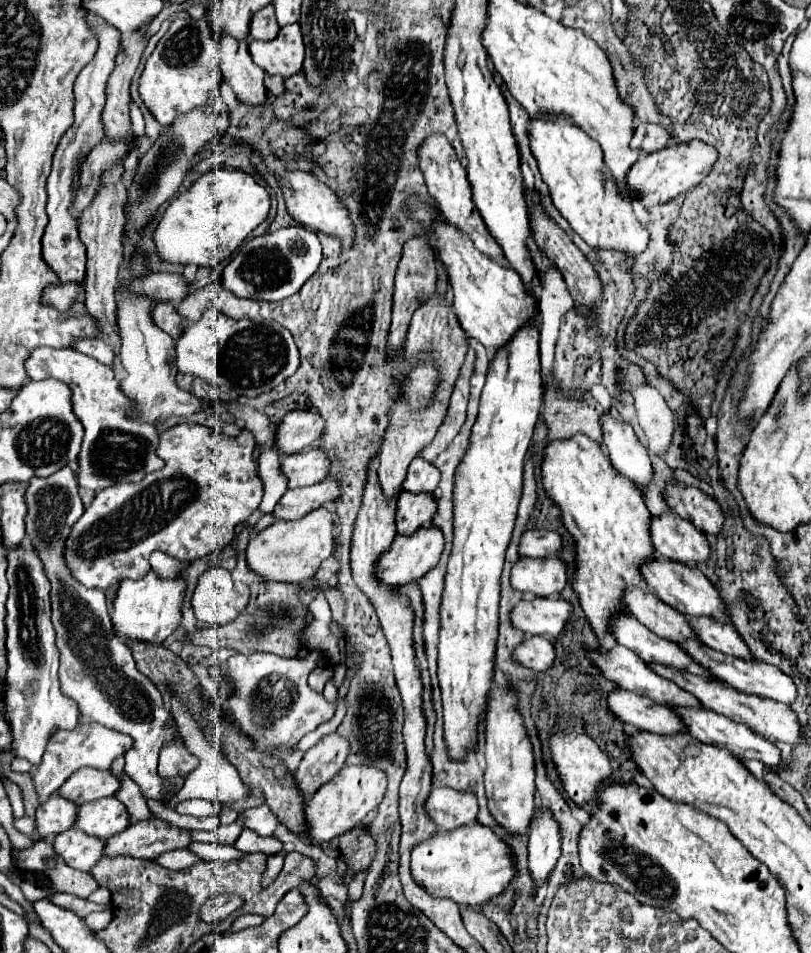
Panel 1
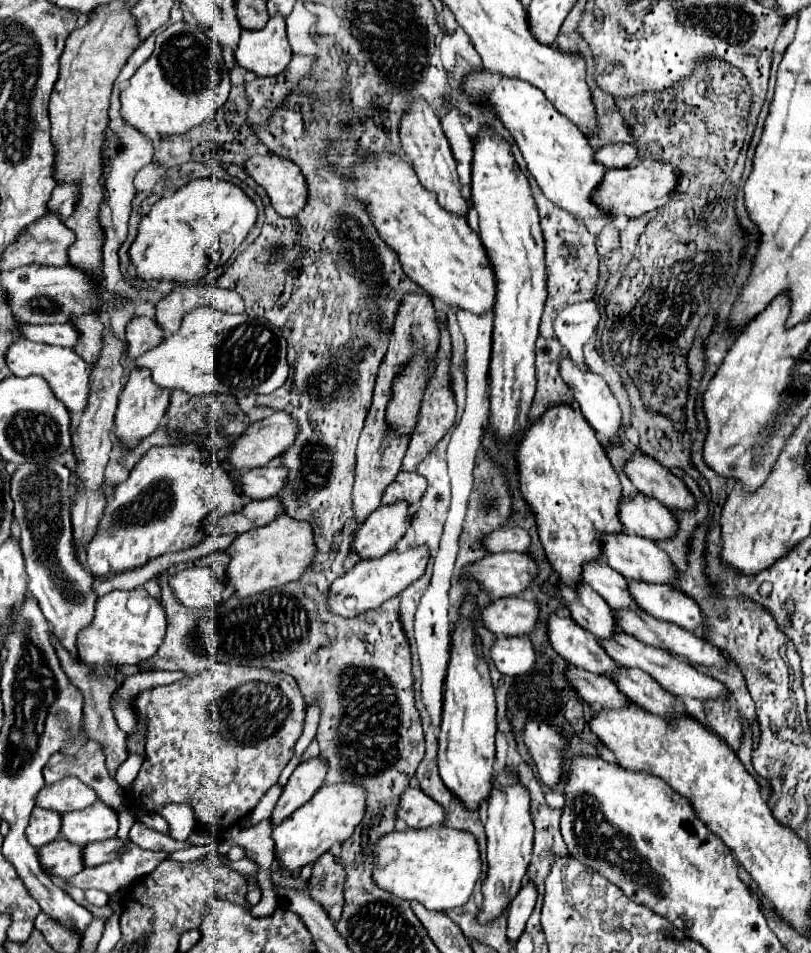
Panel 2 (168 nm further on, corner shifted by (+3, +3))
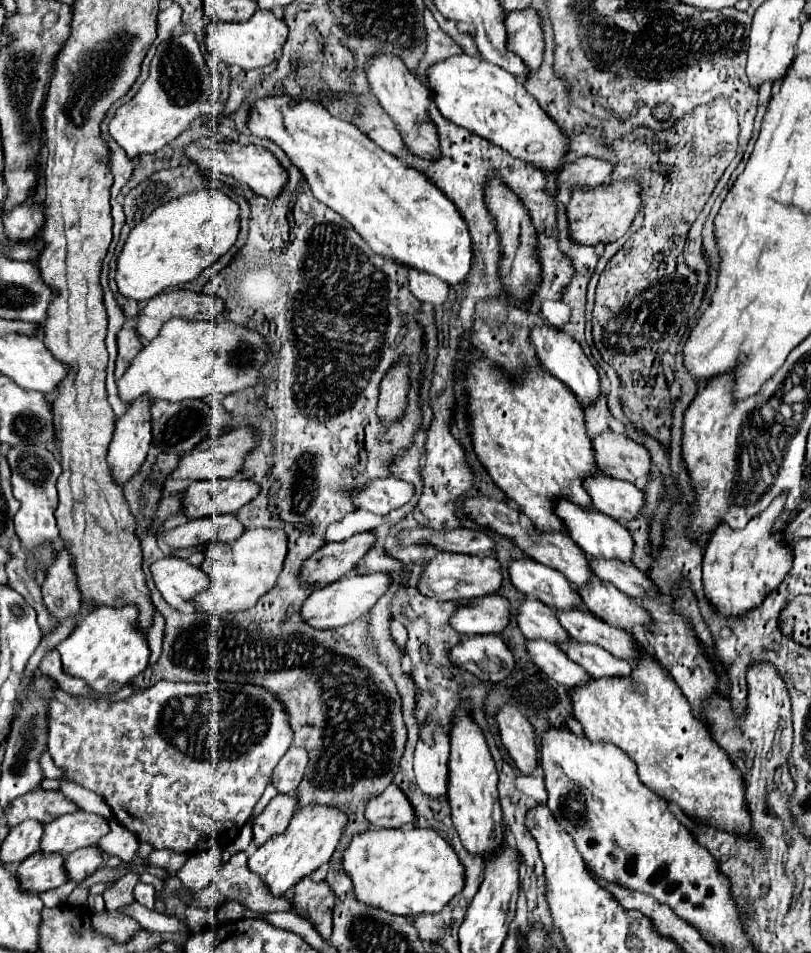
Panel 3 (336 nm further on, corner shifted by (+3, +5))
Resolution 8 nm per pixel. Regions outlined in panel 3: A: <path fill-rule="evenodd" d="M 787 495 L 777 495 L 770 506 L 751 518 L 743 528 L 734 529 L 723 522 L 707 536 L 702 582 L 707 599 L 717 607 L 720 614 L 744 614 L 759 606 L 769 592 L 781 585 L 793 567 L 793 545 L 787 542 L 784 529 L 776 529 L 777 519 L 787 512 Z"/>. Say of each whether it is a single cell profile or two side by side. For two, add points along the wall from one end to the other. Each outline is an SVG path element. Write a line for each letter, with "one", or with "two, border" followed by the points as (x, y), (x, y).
A: one

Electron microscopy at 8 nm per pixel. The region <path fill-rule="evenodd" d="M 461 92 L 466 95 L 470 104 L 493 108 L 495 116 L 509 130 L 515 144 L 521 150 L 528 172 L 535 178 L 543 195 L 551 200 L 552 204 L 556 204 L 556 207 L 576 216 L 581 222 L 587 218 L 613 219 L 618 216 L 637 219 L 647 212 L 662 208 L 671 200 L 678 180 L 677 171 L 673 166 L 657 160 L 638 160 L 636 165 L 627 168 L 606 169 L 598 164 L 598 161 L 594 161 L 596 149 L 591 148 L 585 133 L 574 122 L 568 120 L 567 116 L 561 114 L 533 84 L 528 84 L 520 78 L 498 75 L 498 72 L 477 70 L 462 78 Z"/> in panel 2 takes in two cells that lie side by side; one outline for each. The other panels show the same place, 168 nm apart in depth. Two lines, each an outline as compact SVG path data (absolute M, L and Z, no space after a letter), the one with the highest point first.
M477 70L462 78L461 92L470 104L493 108L521 150L528 172L552 204L581 222L587 218L608 218L609 214L593 201L593 193L606 175L606 168L594 161L596 149L591 148L585 133L561 114L539 88L520 78Z
M638 160L636 165L627 168L606 169L602 183L593 193L593 201L609 214L609 219L618 216L637 219L667 204L671 200L677 180L677 171L670 164L657 160Z

